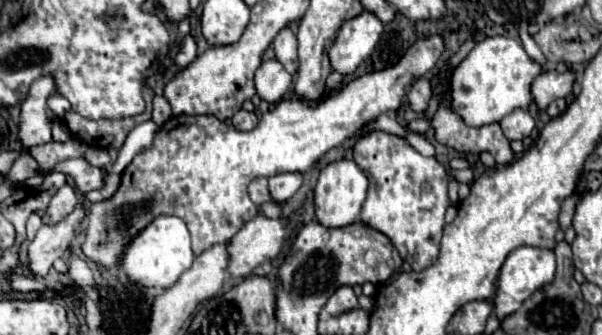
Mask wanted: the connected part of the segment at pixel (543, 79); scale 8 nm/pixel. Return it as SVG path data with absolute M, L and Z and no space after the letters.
M550 70L542 72L534 82L532 82L532 96L534 102L538 104L540 110L546 110L546 106L558 98L566 98L572 94L572 88L576 84L576 72L566 70L564 74Z

